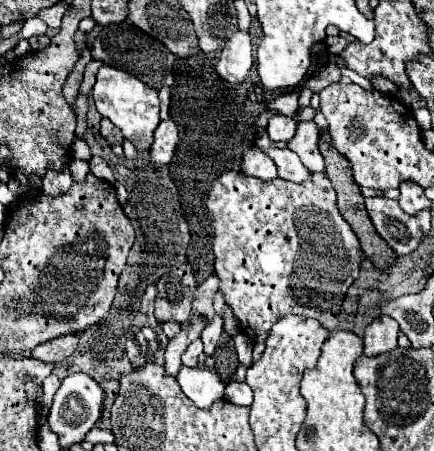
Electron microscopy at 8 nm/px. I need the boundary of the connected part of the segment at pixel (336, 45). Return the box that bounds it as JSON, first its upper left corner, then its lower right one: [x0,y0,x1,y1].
[325,36,348,54]

